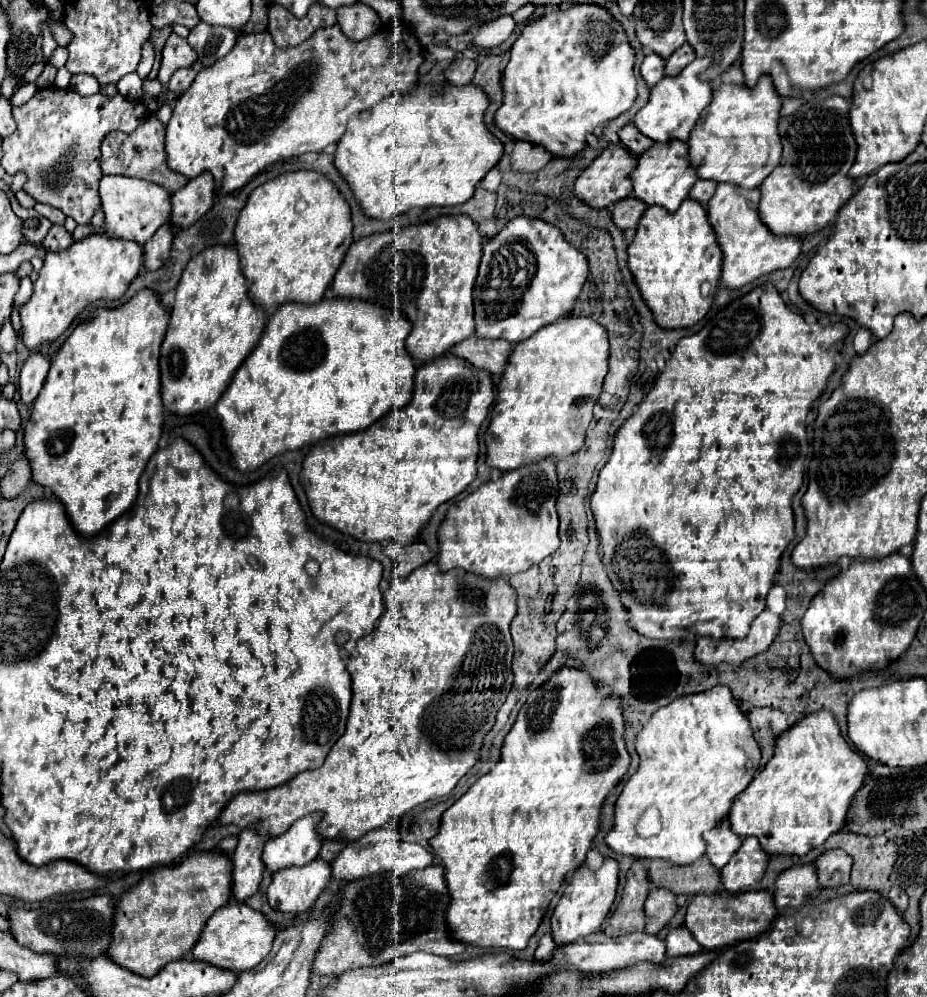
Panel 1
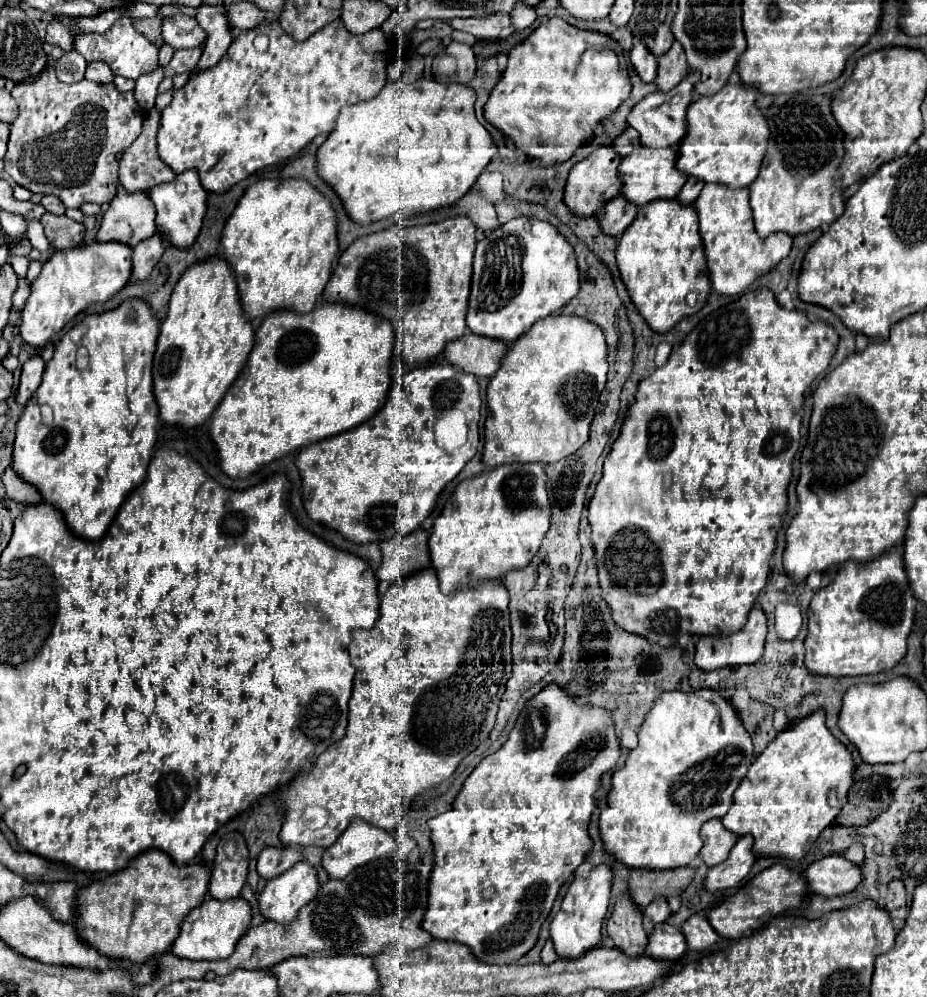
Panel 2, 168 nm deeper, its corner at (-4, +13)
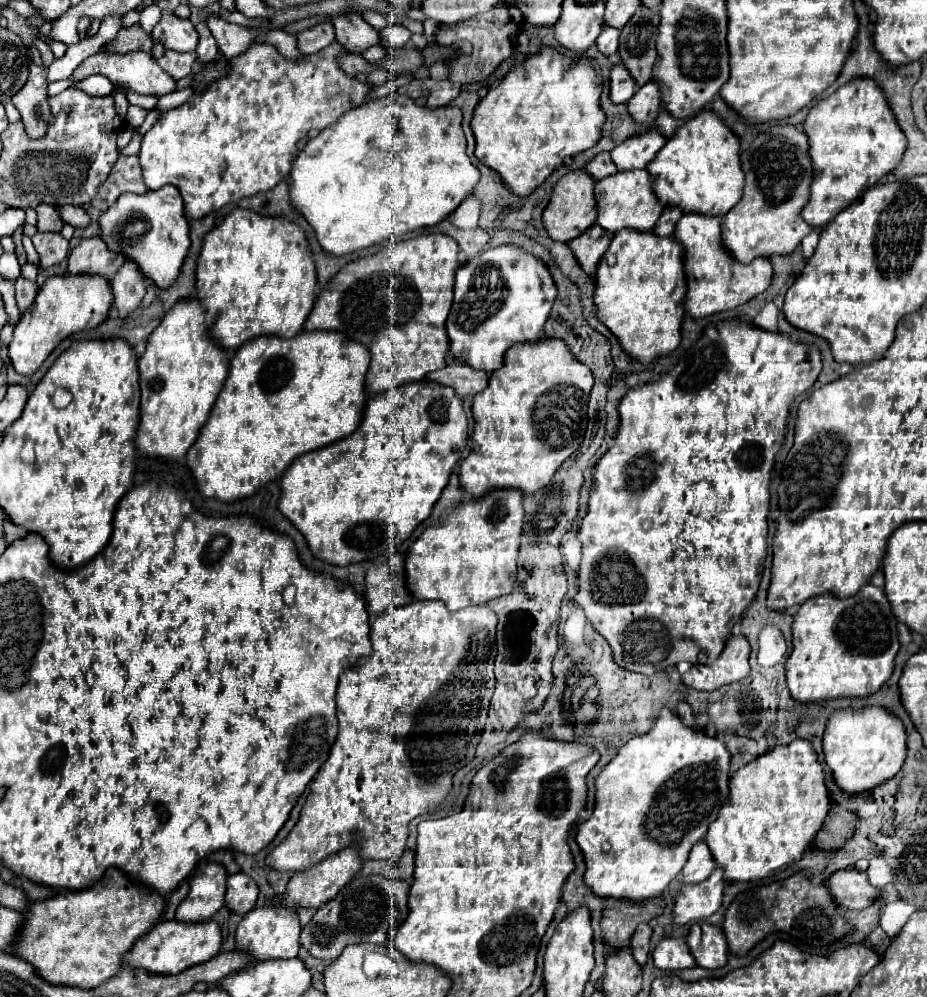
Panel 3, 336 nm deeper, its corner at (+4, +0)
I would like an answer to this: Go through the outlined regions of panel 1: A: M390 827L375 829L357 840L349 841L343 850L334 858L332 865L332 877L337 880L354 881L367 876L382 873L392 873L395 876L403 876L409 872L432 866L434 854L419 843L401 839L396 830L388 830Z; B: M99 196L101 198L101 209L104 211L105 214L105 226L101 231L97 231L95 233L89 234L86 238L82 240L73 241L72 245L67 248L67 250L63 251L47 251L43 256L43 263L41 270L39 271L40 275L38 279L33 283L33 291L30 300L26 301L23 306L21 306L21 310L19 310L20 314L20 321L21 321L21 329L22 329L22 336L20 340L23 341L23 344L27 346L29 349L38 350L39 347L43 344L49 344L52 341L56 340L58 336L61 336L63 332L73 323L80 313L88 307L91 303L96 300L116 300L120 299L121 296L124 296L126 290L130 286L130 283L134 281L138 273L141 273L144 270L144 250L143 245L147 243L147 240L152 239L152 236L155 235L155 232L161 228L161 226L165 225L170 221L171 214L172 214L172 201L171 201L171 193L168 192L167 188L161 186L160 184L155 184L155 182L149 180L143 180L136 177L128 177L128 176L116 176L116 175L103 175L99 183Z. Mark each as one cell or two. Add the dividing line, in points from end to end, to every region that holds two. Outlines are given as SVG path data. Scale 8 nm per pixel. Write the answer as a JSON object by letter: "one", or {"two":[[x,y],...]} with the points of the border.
{"A":"one","B":{"two":[[101,230],[109,235],[131,239],[142,245]]}}

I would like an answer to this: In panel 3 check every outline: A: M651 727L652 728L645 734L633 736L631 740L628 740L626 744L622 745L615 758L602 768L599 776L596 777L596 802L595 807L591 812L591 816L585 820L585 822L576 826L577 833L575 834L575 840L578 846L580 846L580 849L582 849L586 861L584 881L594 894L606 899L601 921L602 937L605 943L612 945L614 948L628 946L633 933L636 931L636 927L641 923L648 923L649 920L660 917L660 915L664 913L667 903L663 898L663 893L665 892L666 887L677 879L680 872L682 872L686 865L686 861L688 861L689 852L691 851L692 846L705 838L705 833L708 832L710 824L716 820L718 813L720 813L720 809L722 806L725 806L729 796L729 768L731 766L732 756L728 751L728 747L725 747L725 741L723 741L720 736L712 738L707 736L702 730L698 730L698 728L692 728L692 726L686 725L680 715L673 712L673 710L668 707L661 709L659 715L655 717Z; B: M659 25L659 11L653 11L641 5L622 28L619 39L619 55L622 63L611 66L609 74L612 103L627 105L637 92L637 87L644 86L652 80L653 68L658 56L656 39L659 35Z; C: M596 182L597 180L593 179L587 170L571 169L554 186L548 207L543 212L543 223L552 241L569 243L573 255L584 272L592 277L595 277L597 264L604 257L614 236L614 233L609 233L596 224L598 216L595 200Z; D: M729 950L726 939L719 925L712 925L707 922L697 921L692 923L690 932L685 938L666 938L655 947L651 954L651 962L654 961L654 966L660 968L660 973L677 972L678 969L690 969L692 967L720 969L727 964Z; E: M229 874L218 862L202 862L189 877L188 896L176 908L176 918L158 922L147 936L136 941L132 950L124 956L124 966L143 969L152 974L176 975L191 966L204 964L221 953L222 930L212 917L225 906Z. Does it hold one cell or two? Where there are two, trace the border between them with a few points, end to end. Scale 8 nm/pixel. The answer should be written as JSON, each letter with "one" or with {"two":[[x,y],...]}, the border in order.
{"A":{"two":[[662,895],[645,901],[606,899]]},"B":{"two":[[620,63],[627,69],[637,86]]},"C":{"two":[[595,224],[581,233],[568,242]]},"D":{"two":[[685,938],[685,943],[696,966]]},"E":{"two":[[174,919],[182,921],[204,921],[210,919]]}}

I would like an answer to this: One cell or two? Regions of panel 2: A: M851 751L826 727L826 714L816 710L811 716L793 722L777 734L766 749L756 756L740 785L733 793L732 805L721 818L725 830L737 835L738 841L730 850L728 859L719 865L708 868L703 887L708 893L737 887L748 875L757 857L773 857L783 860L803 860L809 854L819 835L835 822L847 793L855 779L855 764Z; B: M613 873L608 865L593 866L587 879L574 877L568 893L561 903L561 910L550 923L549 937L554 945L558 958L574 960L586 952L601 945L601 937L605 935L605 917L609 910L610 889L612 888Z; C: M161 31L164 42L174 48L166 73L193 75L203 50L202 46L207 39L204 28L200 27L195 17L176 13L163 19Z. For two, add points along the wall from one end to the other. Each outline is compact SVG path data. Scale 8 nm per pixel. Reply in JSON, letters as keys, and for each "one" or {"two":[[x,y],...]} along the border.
{"A":{"two":[[738,838],[749,836],[752,839],[751,850],[756,857]]},"B":"one","C":{"two":[[201,47],[198,45],[174,50]]}}

